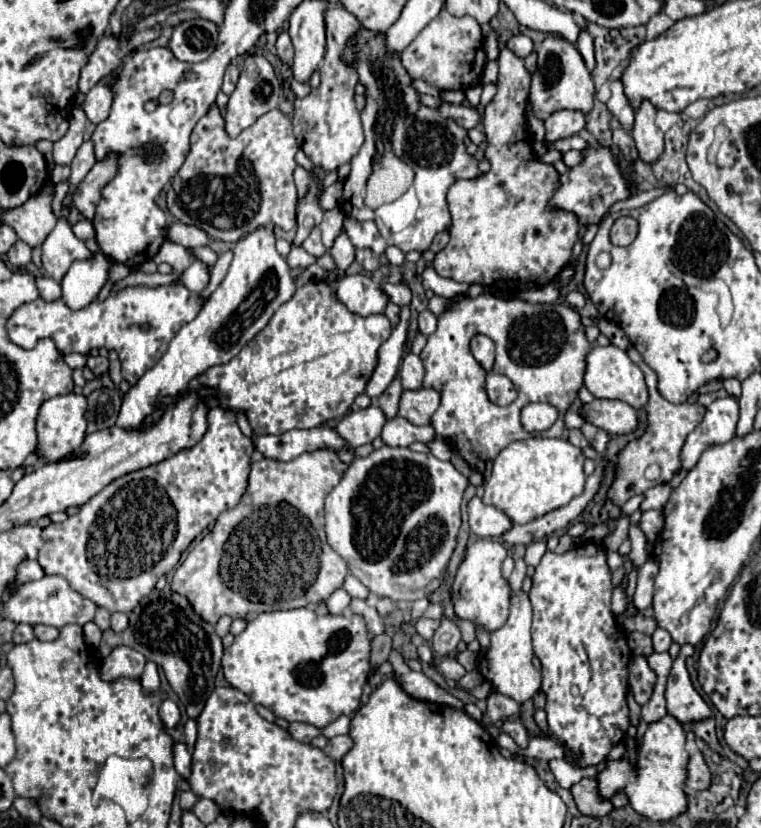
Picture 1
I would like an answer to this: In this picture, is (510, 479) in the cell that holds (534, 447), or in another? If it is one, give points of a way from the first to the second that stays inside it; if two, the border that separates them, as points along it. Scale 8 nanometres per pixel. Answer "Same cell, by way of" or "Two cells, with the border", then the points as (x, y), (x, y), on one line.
Same cell, by way of (506, 476)

